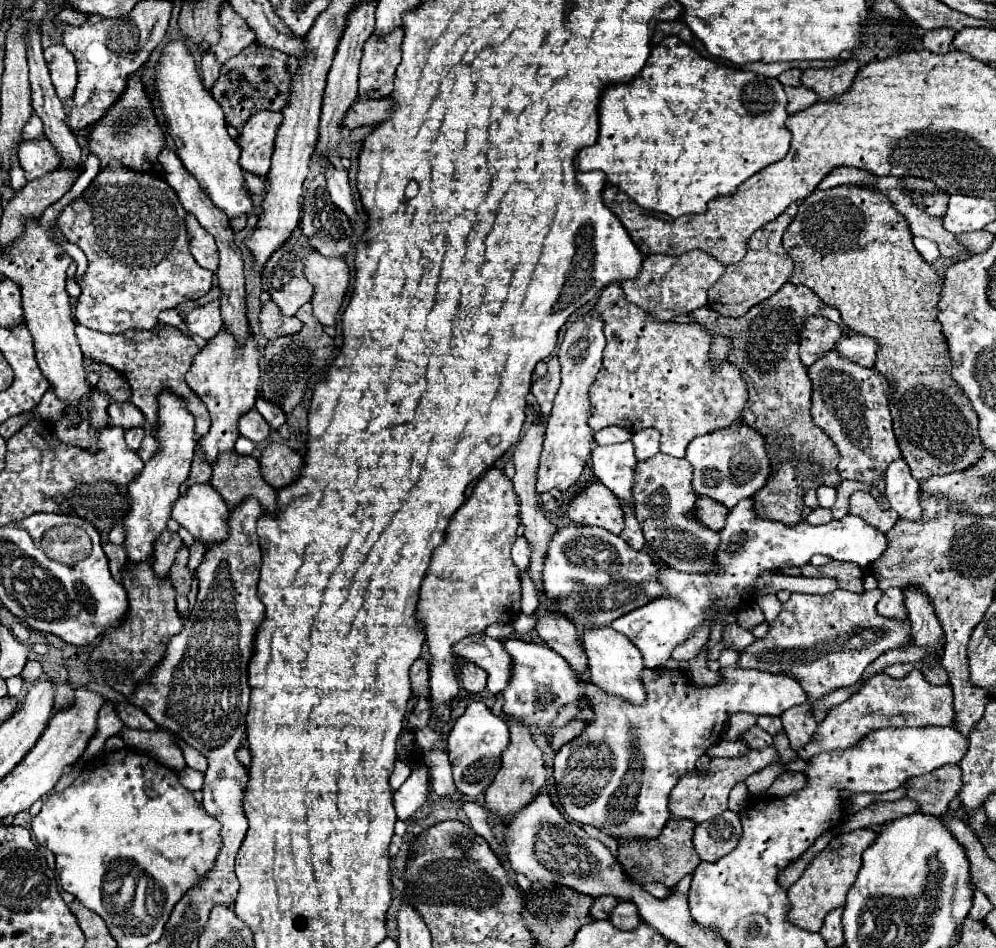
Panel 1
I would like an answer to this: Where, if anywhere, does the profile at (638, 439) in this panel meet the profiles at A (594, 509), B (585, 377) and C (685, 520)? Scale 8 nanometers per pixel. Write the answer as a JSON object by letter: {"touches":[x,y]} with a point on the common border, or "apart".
{"A":"apart","B":"apart","C":{"touches":[649,458]}}

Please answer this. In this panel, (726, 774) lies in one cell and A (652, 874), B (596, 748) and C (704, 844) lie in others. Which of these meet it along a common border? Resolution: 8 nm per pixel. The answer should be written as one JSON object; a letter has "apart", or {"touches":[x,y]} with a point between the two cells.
{"A":{"touches":[684,817]},"B":{"touches":[673,788]},"C":{"touches":[712,817]}}

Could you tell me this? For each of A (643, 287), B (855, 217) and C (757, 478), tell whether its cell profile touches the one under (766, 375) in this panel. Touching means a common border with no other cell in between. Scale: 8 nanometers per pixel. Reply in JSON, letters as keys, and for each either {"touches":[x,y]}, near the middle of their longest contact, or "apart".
{"A":{"touches":[696,309]},"B":{"touches":[820,299]},"C":{"touches":[758,432]}}

